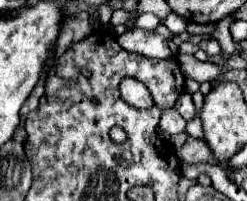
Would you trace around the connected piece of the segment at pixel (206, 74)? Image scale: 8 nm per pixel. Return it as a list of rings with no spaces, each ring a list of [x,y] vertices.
[[[178,54],[180,68],[186,78],[192,78],[196,82],[214,82],[220,78],[222,68],[210,62],[200,62],[192,54]]]

